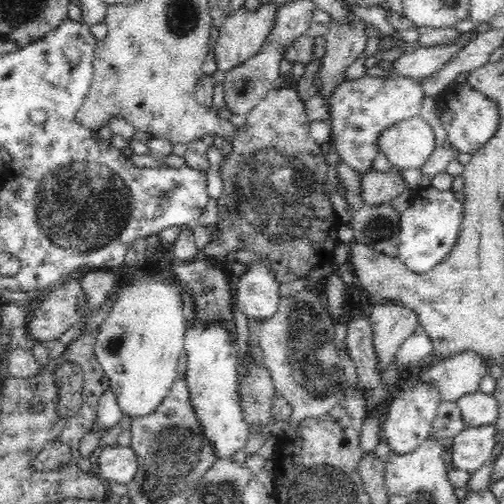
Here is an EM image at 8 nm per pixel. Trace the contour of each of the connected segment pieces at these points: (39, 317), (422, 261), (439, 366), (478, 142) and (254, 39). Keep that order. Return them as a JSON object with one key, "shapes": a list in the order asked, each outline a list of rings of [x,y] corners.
{"shapes":[[[[80,278],[69,279],[54,288],[27,320],[28,337],[50,343],[62,337],[71,326],[88,314],[88,297]]],[[[431,185],[420,190],[409,207],[401,212],[399,230],[399,259],[412,271],[425,273],[444,262],[460,236],[462,222],[462,200],[456,199],[454,191],[436,190]]],[[[463,352],[452,358],[441,358],[420,372],[421,380],[435,384],[441,393],[441,402],[457,402],[459,398],[480,390],[482,378],[489,367],[476,352]]],[[[452,82],[448,85],[443,93],[437,95],[436,110],[439,121],[447,130],[447,142],[458,153],[473,155],[482,150],[482,146],[486,146],[488,140],[494,138],[499,127],[500,115],[496,103],[480,91],[474,90],[467,82]]],[[[271,1],[262,4],[260,9],[256,11],[246,10],[244,7],[241,10],[233,10],[231,16],[228,16],[219,30],[214,46],[210,48],[210,52],[214,53],[217,62],[217,69],[226,72],[260,52],[267,36],[275,25],[276,12],[279,8],[280,6]]]]}

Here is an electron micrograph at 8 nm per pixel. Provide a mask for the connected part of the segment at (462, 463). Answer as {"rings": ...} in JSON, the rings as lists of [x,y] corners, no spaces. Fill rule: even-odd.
{"rings":[[[494,425],[467,428],[449,441],[452,464],[458,470],[474,473],[490,460],[496,446]]]}

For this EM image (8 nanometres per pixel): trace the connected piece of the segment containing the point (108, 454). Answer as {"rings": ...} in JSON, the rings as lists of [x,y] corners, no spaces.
{"rings":[[[107,445],[98,457],[99,479],[106,483],[127,485],[136,476],[138,459],[130,447]]]}

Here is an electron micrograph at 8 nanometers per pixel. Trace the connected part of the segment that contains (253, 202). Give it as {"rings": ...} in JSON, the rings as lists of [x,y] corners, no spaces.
{"rings":[[[277,84],[252,112],[247,114],[246,122],[240,127],[240,131],[236,136],[236,140],[233,142],[232,152],[224,157],[222,160],[220,173],[223,182],[223,193],[217,200],[217,207],[219,208],[219,220],[214,226],[215,239],[213,238],[203,246],[198,252],[198,257],[206,258],[224,258],[230,252],[235,252],[238,249],[248,249],[258,255],[264,255],[268,258],[270,268],[275,273],[275,277],[279,282],[292,282],[298,280],[298,278],[307,278],[308,274],[316,268],[316,266],[324,266],[329,264],[333,260],[334,250],[338,243],[342,242],[338,234],[339,226],[343,223],[332,209],[332,203],[328,199],[328,195],[325,194],[324,186],[326,182],[326,173],[329,165],[326,163],[325,154],[321,151],[321,146],[311,139],[308,134],[310,118],[306,114],[305,104],[296,89],[289,85]]]}

